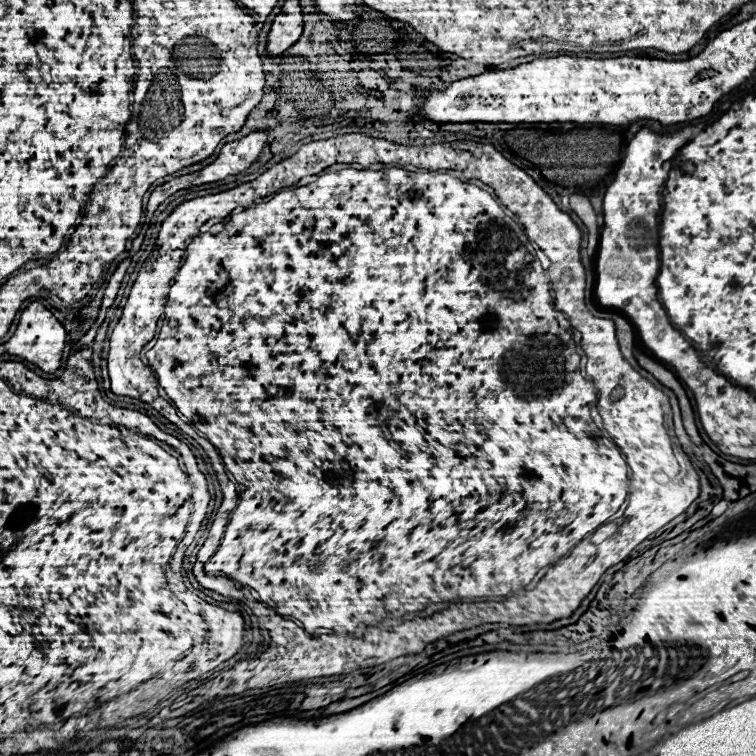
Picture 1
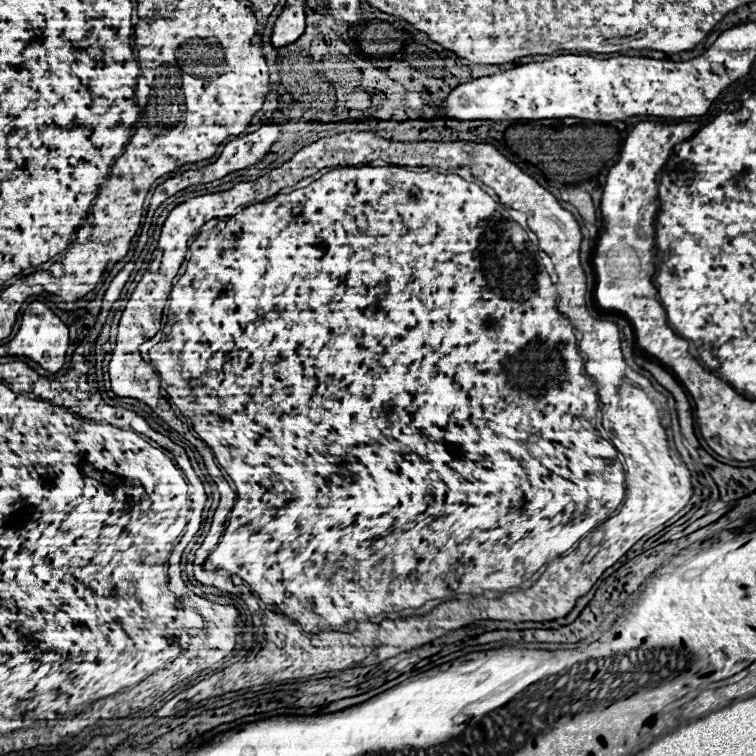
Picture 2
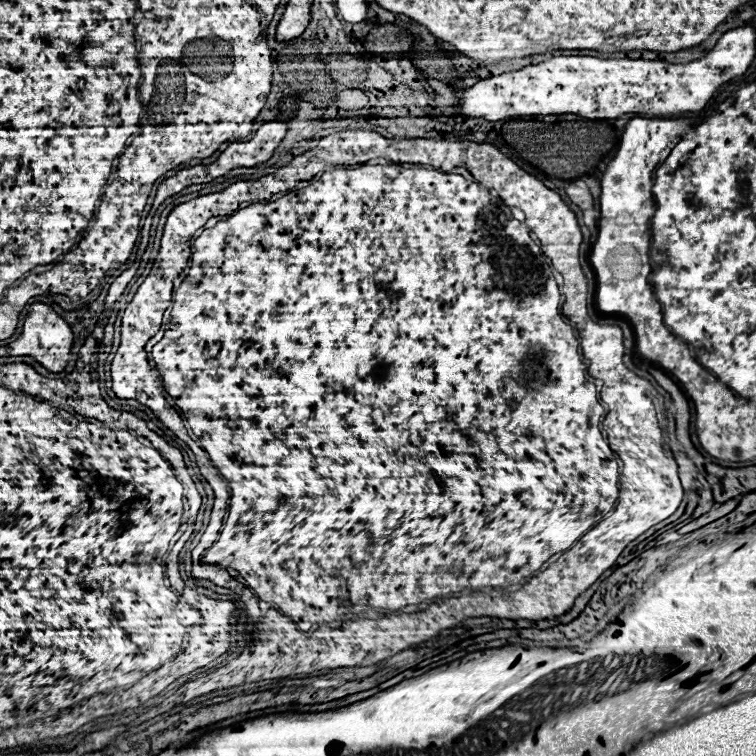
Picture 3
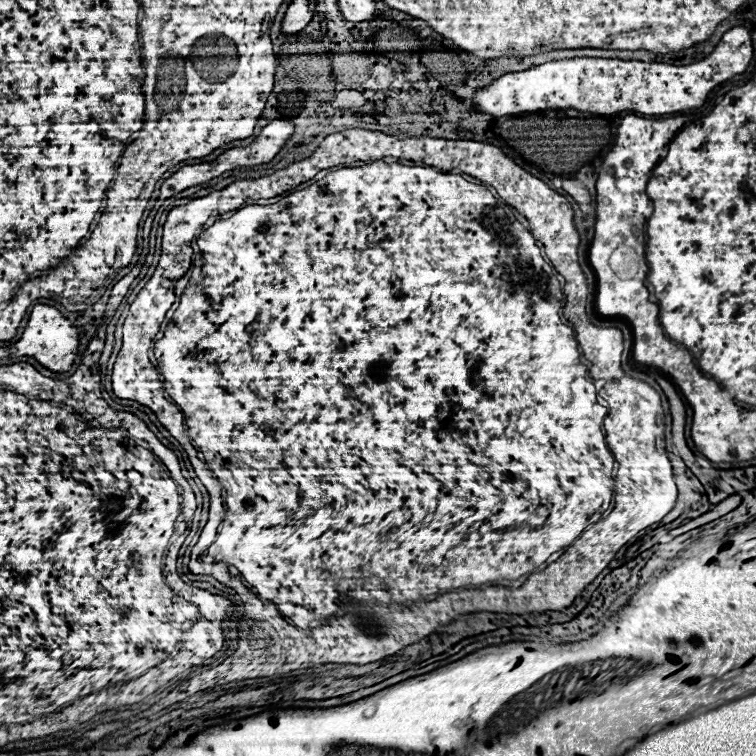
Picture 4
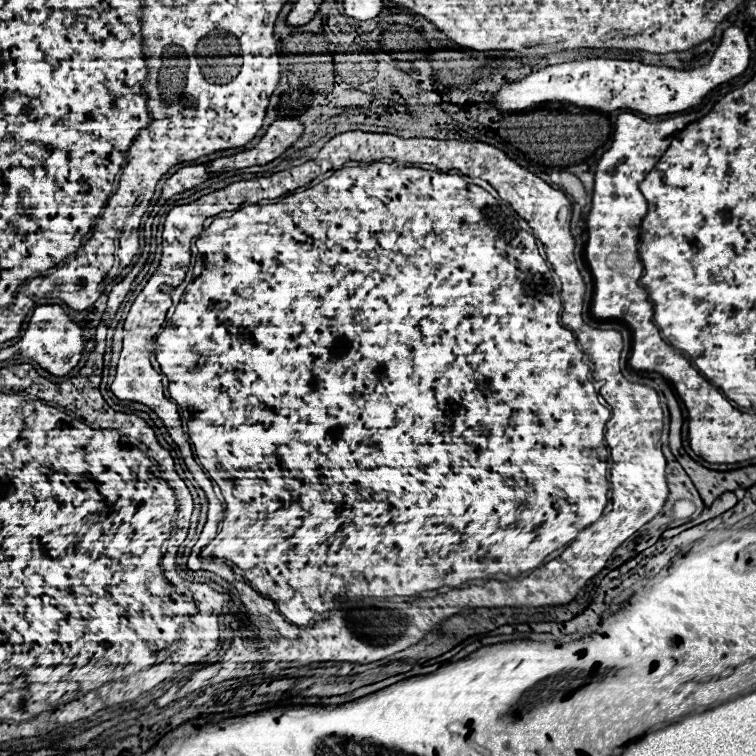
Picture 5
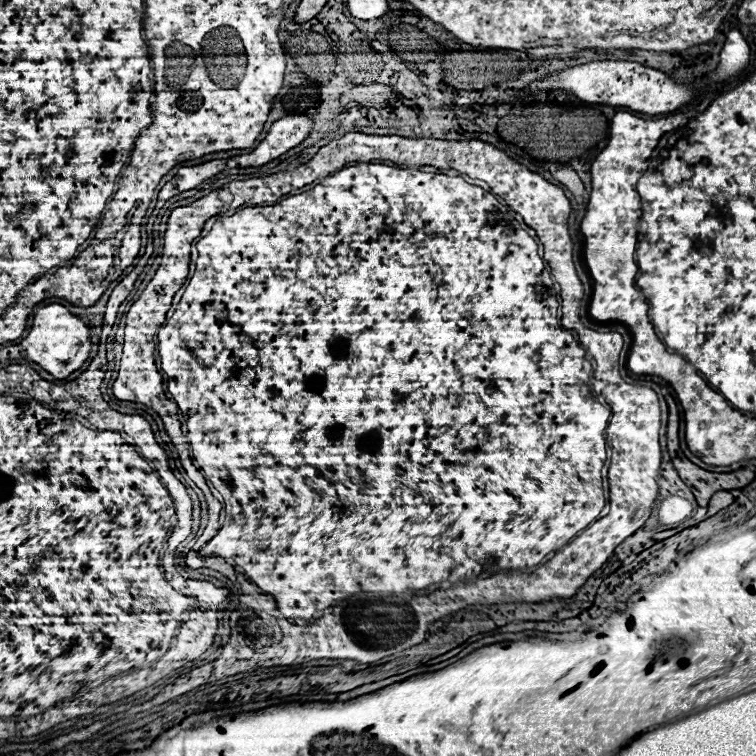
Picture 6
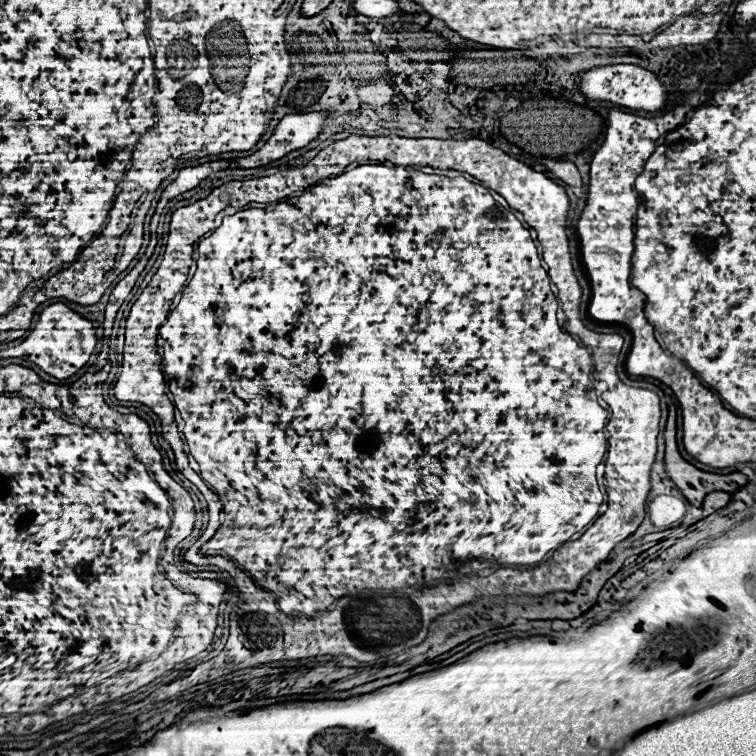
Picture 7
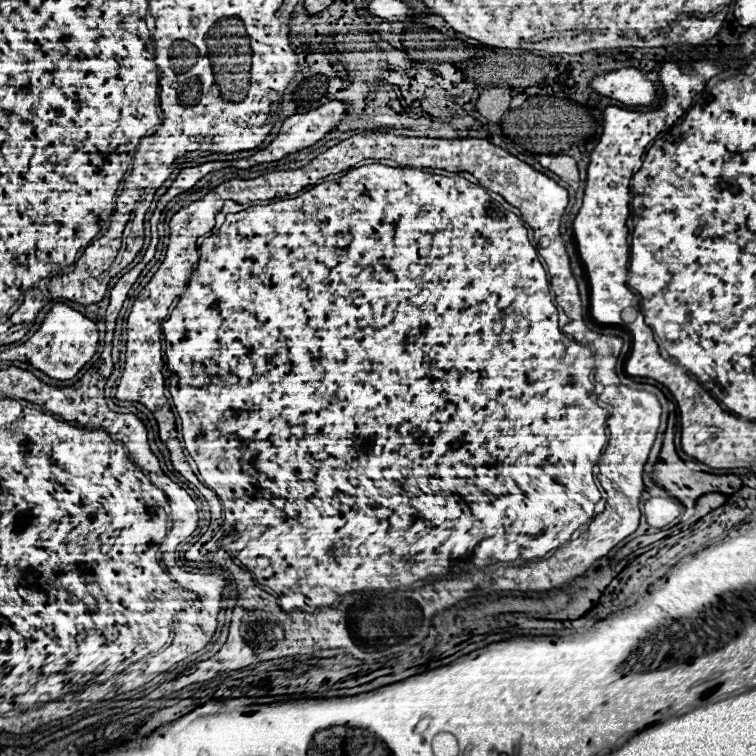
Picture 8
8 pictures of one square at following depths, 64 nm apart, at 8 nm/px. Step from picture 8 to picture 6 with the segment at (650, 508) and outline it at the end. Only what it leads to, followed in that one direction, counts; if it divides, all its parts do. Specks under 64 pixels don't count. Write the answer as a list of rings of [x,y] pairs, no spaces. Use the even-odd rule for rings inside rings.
[[[666,498],[658,504],[660,508],[660,522],[662,524],[672,524],[672,522],[682,522],[686,520],[688,516],[692,516],[694,512],[694,506],[684,500],[684,498]],[[688,504],[688,506],[686,506]]]

